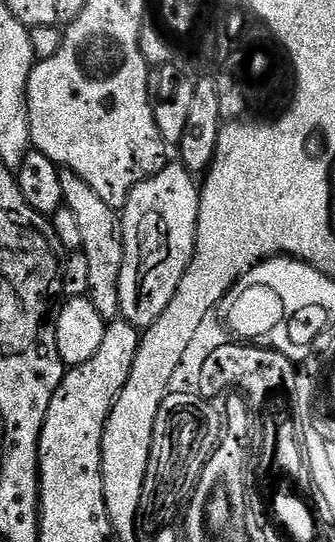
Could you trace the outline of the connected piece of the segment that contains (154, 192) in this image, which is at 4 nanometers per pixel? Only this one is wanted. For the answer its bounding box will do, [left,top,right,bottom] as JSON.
[118,162,200,328]

